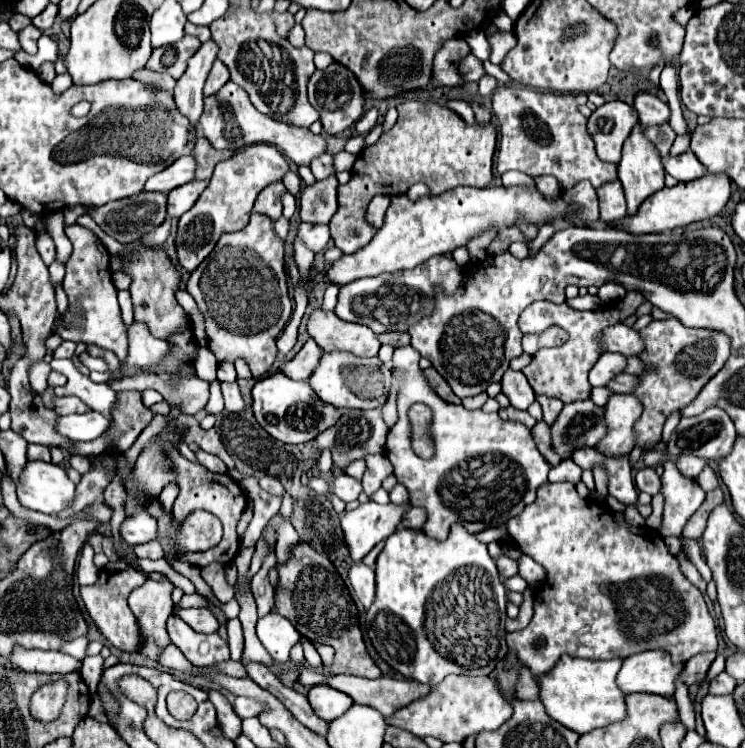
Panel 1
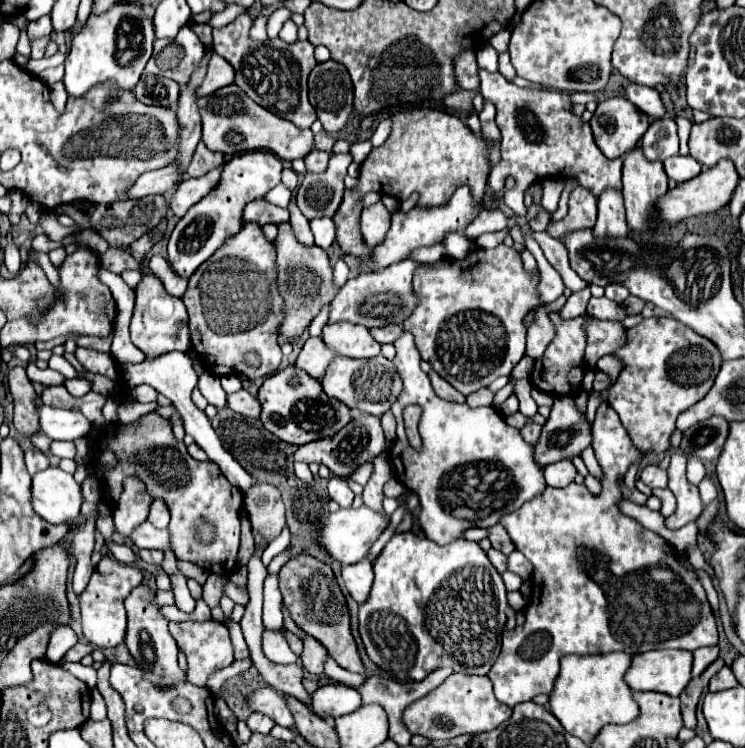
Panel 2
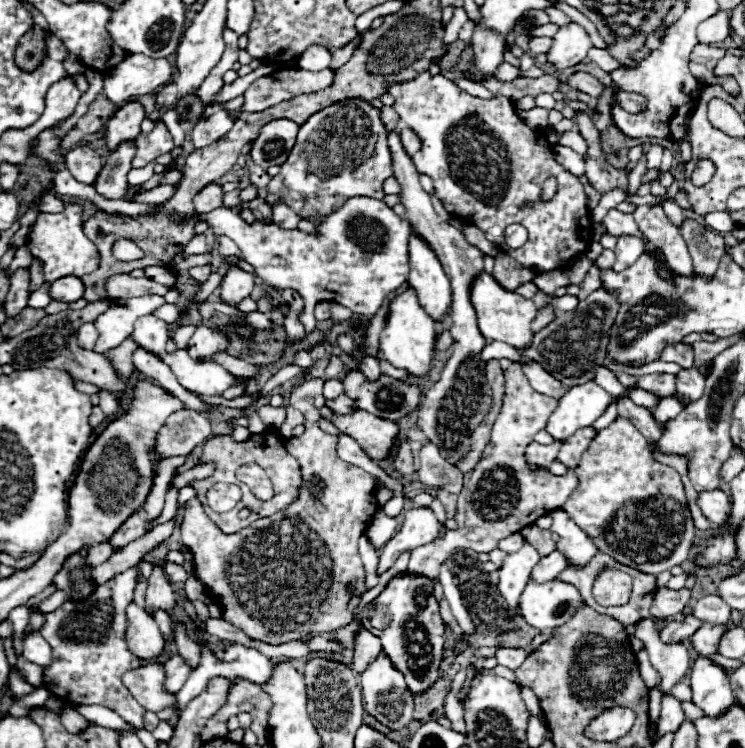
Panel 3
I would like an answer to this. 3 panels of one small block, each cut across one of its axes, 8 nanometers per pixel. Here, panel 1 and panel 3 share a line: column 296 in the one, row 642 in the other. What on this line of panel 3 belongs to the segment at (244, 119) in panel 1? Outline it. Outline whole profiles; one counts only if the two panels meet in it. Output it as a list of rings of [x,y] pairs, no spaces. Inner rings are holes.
[[[128,604],[126,610],[128,630],[126,630],[126,644],[128,650],[140,660],[156,660],[164,650],[164,638],[154,622],[154,618],[138,604]]]

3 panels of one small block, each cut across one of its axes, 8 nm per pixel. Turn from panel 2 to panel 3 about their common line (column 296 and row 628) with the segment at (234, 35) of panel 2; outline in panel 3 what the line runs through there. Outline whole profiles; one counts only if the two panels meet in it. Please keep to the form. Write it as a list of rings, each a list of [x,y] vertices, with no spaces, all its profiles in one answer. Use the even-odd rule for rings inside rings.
[[[132,566],[126,572],[120,572],[114,578],[110,578],[108,582],[100,584],[90,600],[66,602],[64,606],[56,608],[54,612],[44,614],[42,636],[52,646],[52,656],[54,656],[52,666],[48,666],[44,670],[44,686],[52,694],[64,698],[64,702],[68,702],[68,704],[102,704],[102,706],[118,712],[120,716],[124,716],[124,720],[128,724],[142,728],[146,710],[132,698],[128,688],[124,688],[124,684],[122,684],[122,674],[140,666],[140,660],[136,656],[132,656],[126,648],[126,608],[134,598],[134,586],[138,582],[136,578],[138,578],[138,568]]]

